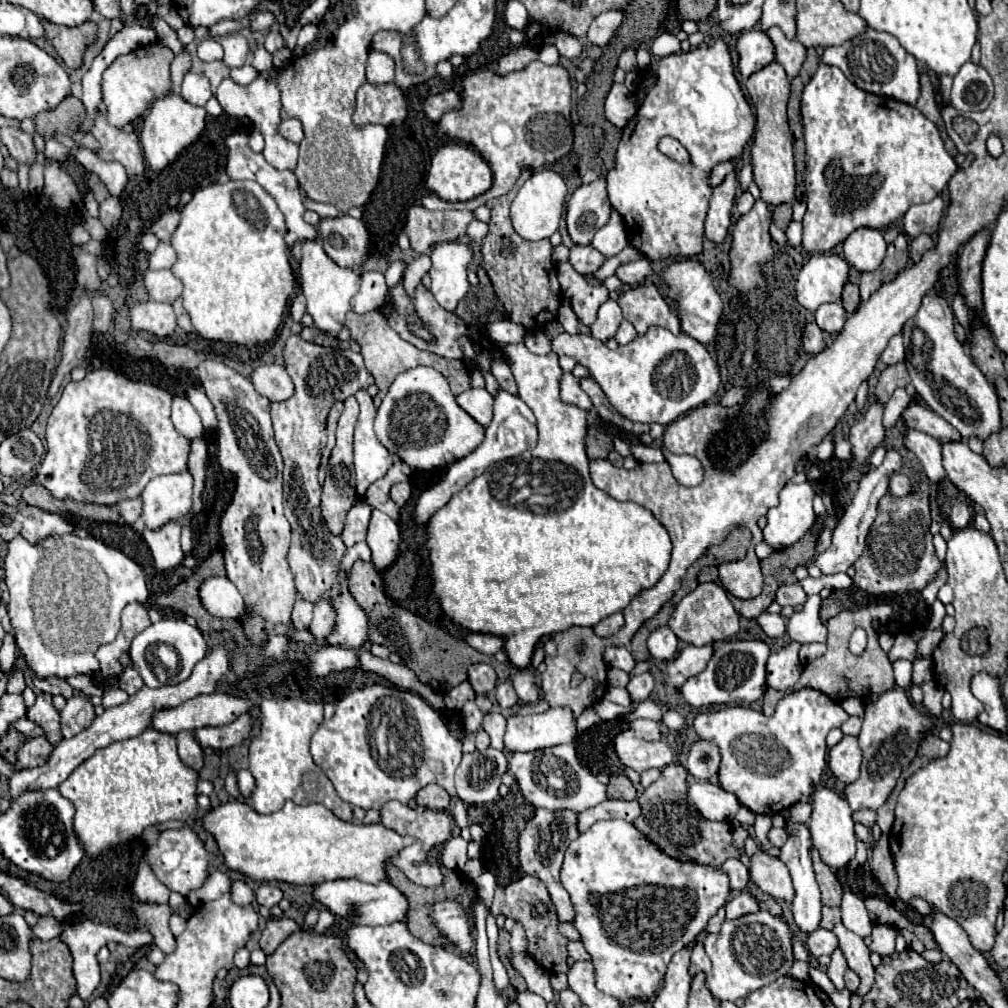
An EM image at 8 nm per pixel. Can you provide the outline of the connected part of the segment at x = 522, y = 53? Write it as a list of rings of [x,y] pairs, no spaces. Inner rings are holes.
[[[526,46],[524,48],[518,48],[518,50],[514,50],[514,52],[510,52],[510,54],[506,54],[506,56],[500,58],[500,64],[498,64],[496,74],[506,76],[510,72],[524,70],[524,68],[528,68],[530,62],[534,62],[538,58],[538,55],[539,51],[533,48],[526,48]]]

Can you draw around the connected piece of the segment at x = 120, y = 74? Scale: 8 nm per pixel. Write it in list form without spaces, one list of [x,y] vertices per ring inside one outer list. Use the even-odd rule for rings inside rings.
[[[160,42],[148,44],[144,48],[138,48],[134,52],[128,52],[120,58],[116,58],[102,76],[102,98],[108,110],[108,122],[110,126],[122,128],[140,116],[150,108],[150,104],[164,96],[170,88],[170,64],[174,60],[174,52],[166,48]]]

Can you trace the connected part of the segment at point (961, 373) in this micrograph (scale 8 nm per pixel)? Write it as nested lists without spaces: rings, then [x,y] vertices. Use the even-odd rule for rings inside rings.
[[[928,292],[922,298],[922,306],[914,318],[904,324],[902,330],[906,346],[906,366],[910,380],[922,400],[950,422],[960,436],[966,440],[978,436],[986,440],[1000,426],[998,396],[994,388],[986,382],[984,374],[970,362],[970,356],[964,352],[964,346],[954,336],[954,314],[948,302],[934,292]]]

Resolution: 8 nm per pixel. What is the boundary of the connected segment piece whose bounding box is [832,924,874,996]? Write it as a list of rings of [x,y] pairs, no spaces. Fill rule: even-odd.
[[[844,924],[834,926],[832,932],[840,942],[840,950],[848,962],[848,968],[860,976],[860,988],[856,990],[856,994],[866,996],[874,984],[874,968],[870,964],[870,952],[866,950],[864,940],[854,932],[846,930]]]

